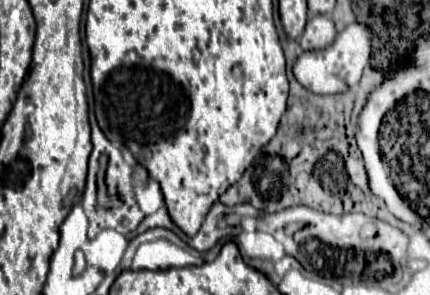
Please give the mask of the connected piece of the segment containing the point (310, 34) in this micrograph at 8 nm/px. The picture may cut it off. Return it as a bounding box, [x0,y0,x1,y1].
[301,16,335,50]

